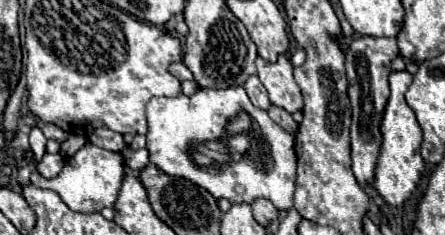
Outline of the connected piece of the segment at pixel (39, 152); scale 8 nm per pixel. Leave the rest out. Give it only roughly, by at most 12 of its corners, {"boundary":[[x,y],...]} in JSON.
{"boundary":[[40,128],[30,130],[30,148],[36,160],[44,156],[46,136]]}

